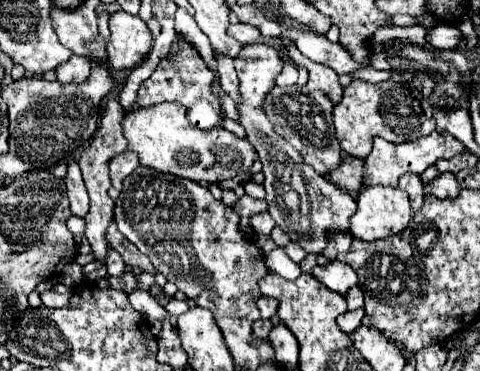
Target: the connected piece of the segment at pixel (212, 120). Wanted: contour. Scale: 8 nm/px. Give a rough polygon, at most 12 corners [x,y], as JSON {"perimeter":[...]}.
{"perimeter":[[184,40],[142,82],[138,104],[180,102],[192,126],[220,126],[214,72]]}

